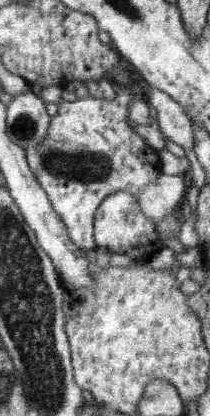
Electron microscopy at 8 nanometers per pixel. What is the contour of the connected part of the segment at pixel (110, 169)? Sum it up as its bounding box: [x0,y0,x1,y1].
[24,88,161,249]

